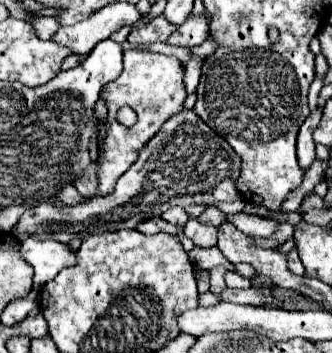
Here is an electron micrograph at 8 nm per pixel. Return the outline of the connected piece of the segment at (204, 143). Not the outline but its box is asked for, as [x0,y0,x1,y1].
[16,109,246,243]

